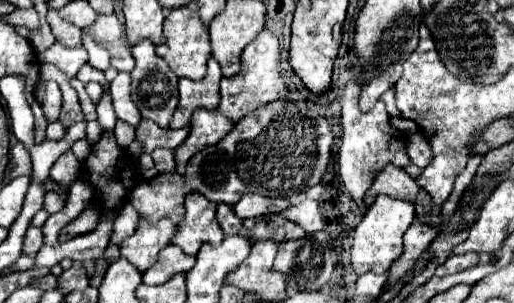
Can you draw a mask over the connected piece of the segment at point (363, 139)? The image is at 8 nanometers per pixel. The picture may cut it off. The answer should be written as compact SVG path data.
M349 81L343 87L341 97L339 97L341 125L343 125L341 147L339 147L339 173L341 173L345 189L351 193L355 203L365 211L363 195L369 189L375 173L379 173L379 169L383 169L387 163L405 167L405 165L409 165L409 161L407 161L407 153L403 149L405 139L399 139L401 137L399 131L395 137L395 129L389 125L389 113L385 111L385 103L377 101L373 109L361 111L359 93L361 93L361 85L355 81Z

